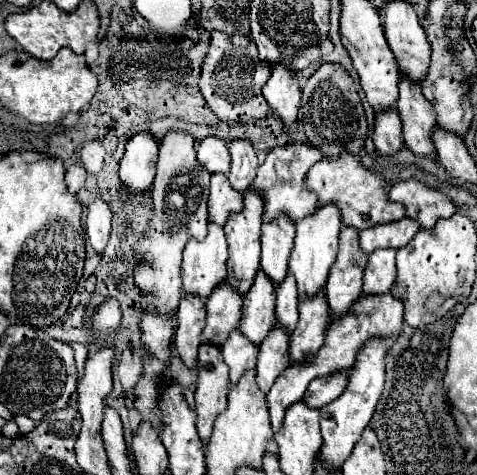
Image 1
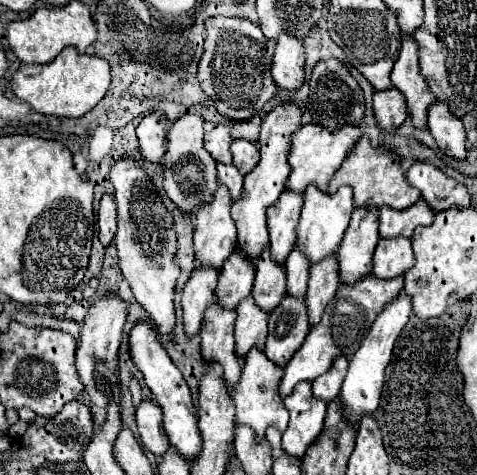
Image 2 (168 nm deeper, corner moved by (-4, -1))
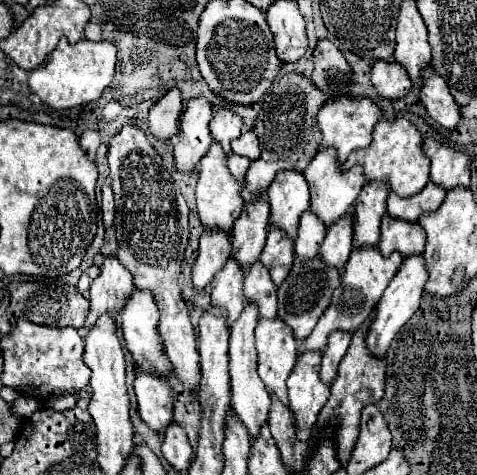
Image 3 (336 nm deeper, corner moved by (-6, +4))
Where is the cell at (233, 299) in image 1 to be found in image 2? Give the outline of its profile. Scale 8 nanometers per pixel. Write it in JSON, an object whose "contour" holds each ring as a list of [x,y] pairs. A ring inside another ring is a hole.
{"contour":[[[234,252],[218,276],[216,300],[226,310],[236,310],[238,304],[250,296],[254,284],[254,266],[242,252]]]}

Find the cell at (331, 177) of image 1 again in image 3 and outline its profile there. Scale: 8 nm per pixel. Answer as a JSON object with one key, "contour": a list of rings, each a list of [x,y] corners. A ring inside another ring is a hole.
{"contour":[[[406,117],[380,119],[380,123],[374,127],[372,143],[364,149],[352,151],[344,163],[344,169],[350,169],[356,163],[364,165],[364,175],[368,181],[386,181],[390,189],[402,197],[420,193],[430,181],[430,159],[422,149],[422,135]]]}

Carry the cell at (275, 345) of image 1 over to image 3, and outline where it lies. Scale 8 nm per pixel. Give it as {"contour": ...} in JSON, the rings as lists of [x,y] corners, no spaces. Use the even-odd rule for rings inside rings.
{"contour":[[[320,255],[312,259],[294,257],[294,265],[288,277],[278,287],[278,317],[292,327],[296,339],[306,339],[312,333],[324,309],[328,309],[332,293],[340,285],[340,279],[342,279],[342,273],[336,267],[328,267]]]}

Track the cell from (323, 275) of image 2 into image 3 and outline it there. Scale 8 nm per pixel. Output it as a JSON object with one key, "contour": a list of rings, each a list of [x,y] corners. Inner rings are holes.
{"contour":[[[350,213],[336,219],[336,223],[328,227],[326,239],[320,247],[320,257],[326,259],[328,265],[340,271],[344,269],[344,263],[348,261],[348,255],[352,251],[352,225],[354,225],[354,219]]]}

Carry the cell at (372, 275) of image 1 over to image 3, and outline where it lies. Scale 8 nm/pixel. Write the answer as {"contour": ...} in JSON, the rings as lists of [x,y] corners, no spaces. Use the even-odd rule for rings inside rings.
{"contour":[[[384,215],[380,231],[382,231],[382,235],[380,235],[378,249],[382,255],[390,255],[392,251],[400,251],[402,257],[408,257],[414,253],[418,253],[418,255],[424,253],[426,235],[418,221],[406,223],[404,219]]]}

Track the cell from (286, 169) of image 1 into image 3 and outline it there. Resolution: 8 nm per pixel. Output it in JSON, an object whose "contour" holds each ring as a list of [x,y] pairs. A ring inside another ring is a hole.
{"contour":[[[340,95],[338,99],[332,99],[332,101],[324,103],[324,107],[318,111],[316,119],[318,119],[318,127],[320,127],[322,135],[324,135],[320,145],[322,147],[324,145],[336,147],[338,149],[338,161],[344,163],[354,149],[362,149],[362,147],[370,145],[372,129],[380,121],[380,117],[382,117],[382,111],[370,97]]]}

